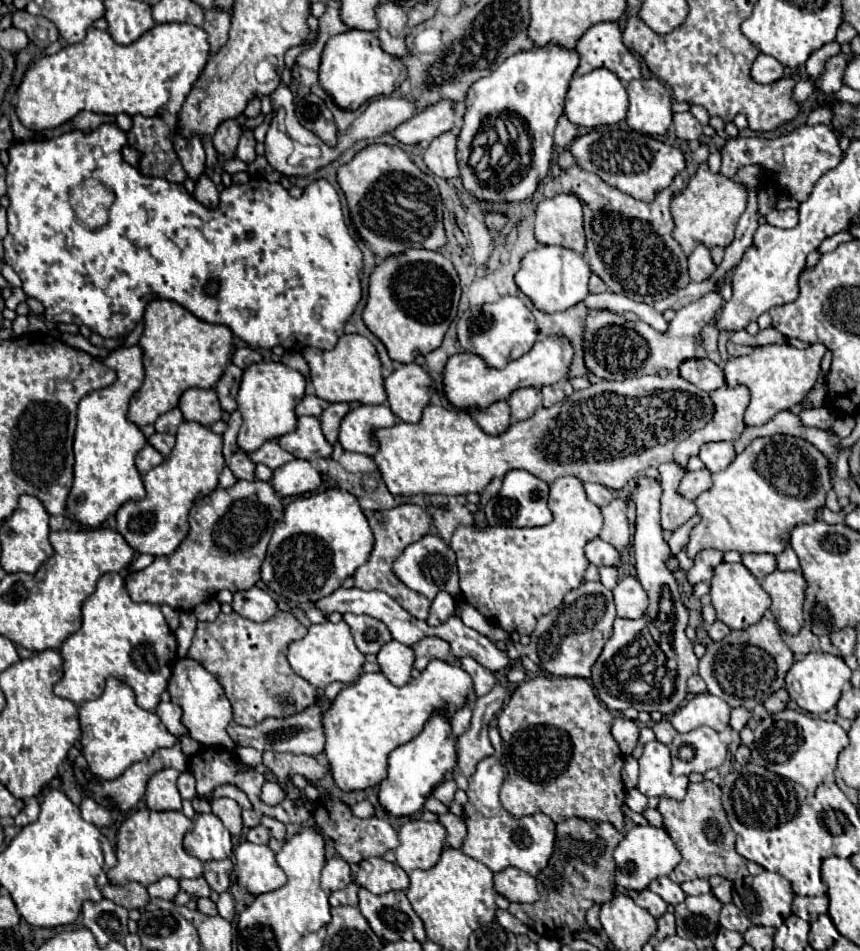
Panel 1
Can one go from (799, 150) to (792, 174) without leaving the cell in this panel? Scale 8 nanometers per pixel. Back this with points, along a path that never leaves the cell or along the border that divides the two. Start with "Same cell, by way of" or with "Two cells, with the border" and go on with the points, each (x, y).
Same cell, by way of (796, 162)

